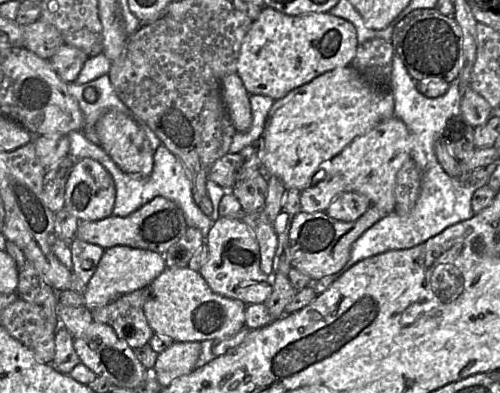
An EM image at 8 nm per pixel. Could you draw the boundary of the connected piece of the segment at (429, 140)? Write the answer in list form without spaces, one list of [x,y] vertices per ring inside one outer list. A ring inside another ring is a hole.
[[[394,53],[392,72],[388,89],[394,100],[394,116],[399,118],[412,135],[411,157],[420,174],[420,193],[411,211],[399,216],[392,212],[369,228],[353,244],[348,263],[334,276],[339,278],[358,262],[391,250],[410,249],[425,243],[442,233],[446,228],[474,217],[472,197],[484,184],[464,184],[458,178],[450,177],[439,163],[435,154],[435,144],[443,137],[447,121],[461,113],[461,90],[459,78],[450,83],[446,93],[437,98],[428,98],[418,89],[416,82],[408,73],[402,60]]]

